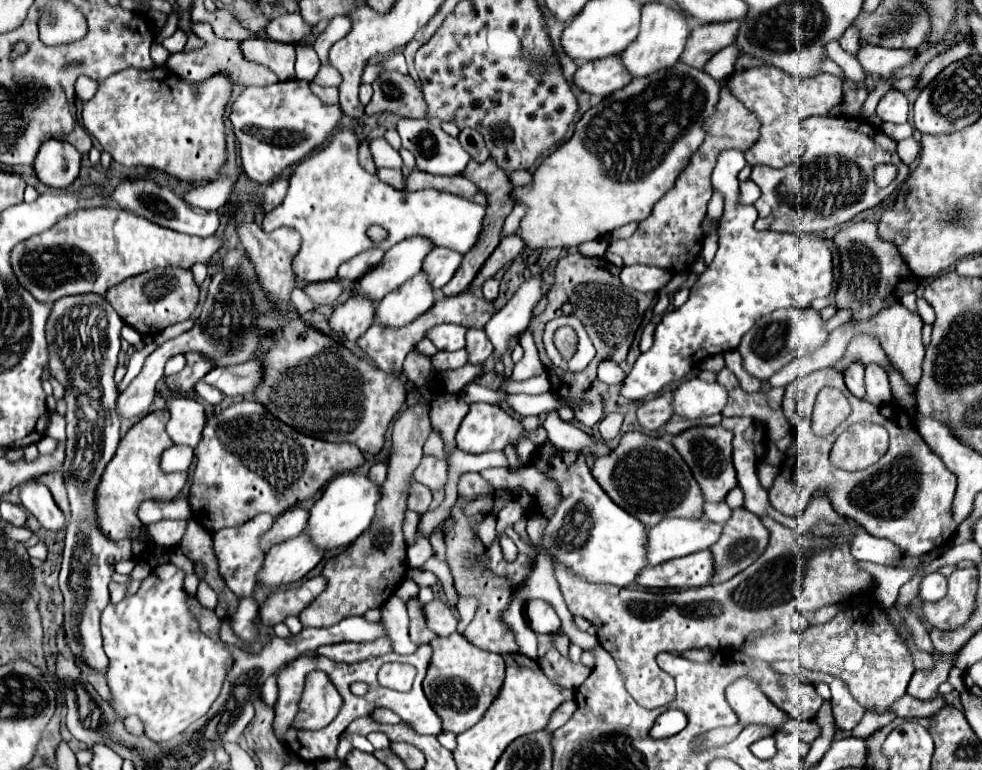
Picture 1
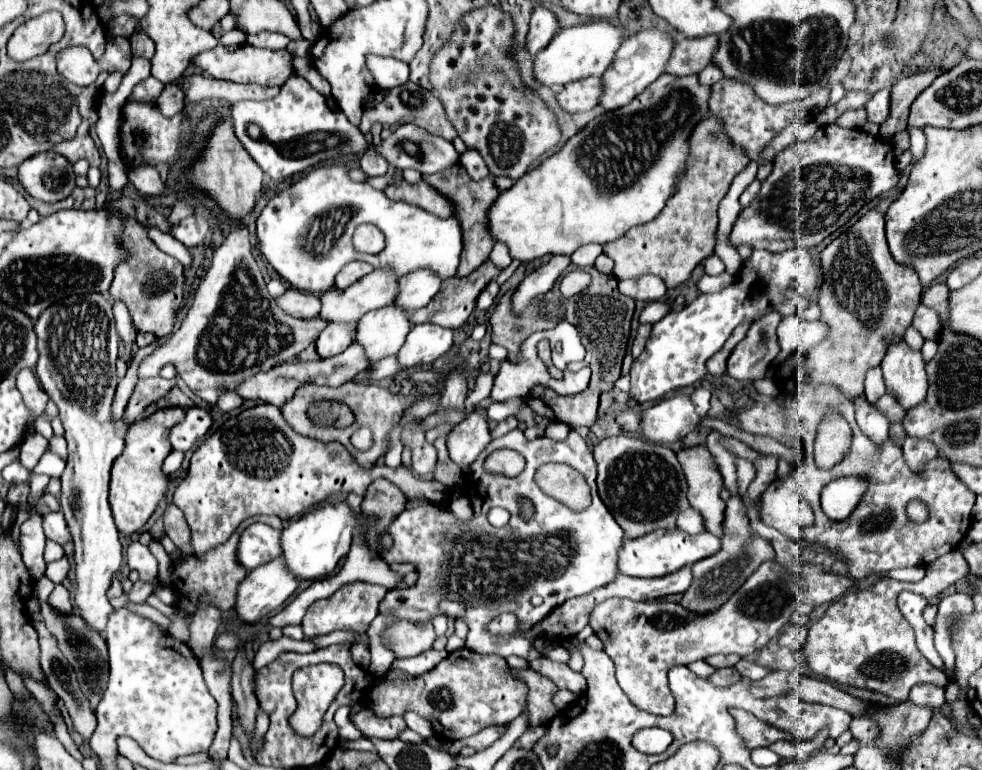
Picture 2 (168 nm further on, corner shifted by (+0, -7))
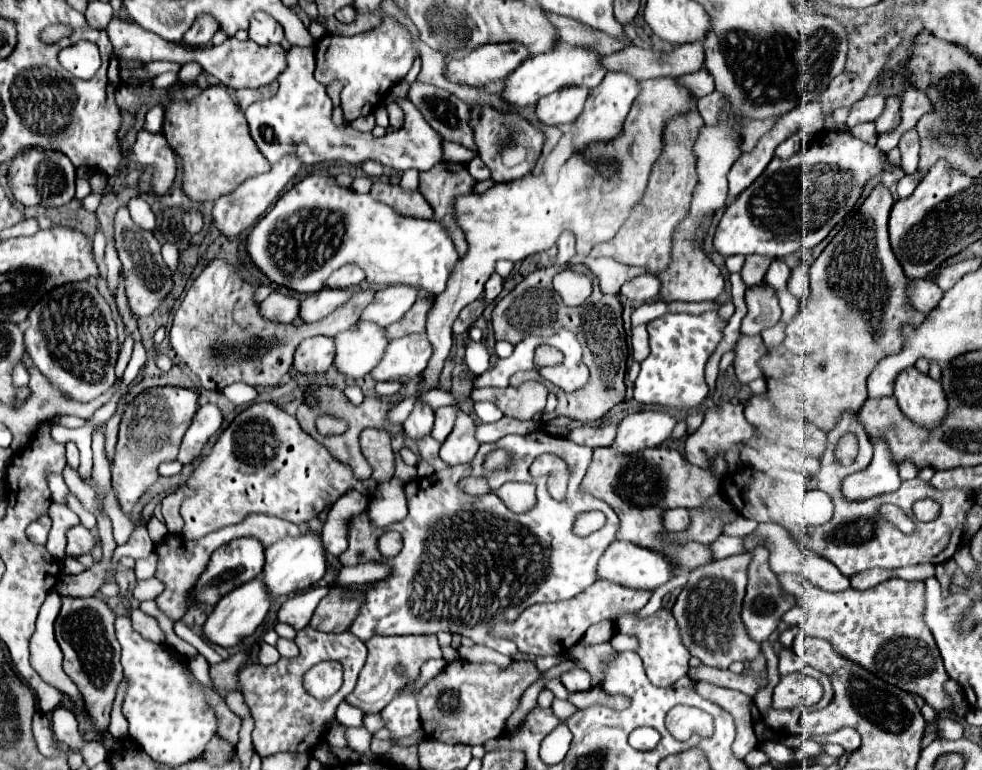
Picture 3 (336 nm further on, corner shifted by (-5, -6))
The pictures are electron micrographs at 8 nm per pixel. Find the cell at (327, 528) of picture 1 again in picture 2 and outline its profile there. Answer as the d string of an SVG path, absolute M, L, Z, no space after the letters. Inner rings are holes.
M324 502L322 508L316 508L294 520L288 528L282 530L280 536L282 560L286 570L298 580L318 580L332 574L338 562L348 554L354 530L354 516L356 514L346 506L346 502Z

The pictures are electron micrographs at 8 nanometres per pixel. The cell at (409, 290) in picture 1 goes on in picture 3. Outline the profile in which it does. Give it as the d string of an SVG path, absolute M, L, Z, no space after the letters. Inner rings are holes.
M359 321L341 335L335 335L335 369L345 373L349 379L363 377L381 361L387 343L385 327Z

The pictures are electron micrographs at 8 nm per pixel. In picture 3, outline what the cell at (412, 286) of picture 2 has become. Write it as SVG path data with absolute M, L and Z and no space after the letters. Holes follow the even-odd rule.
M405 285L383 287L375 293L375 299L369 303L369 307L365 307L361 319L387 327L397 319L401 319L415 305L417 299L419 299L417 287L405 287Z

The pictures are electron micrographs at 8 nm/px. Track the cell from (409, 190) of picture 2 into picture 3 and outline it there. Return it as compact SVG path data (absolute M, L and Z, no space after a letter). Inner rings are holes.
M375 181L371 195L391 205L393 209L397 209L401 215L433 219L433 209L419 191L405 191L401 185L393 185L387 181Z

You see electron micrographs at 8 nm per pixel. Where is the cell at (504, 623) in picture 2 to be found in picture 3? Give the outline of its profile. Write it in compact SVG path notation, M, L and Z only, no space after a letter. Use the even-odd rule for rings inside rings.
M595 581L587 591L579 593L569 601L543 603L525 609L513 623L495 623L491 627L493 637L507 637L517 643L521 653L527 655L565 655L569 647L581 641L585 631L603 619L615 619L621 611L637 611L647 605L653 591L633 591L629 587L621 587L619 583Z

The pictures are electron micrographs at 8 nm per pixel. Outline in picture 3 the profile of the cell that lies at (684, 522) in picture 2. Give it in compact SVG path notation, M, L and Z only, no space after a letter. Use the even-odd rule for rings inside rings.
M671 509L665 511L663 515L663 525L669 527L669 531L685 531L685 527L689 527L691 519L689 519L689 509Z

